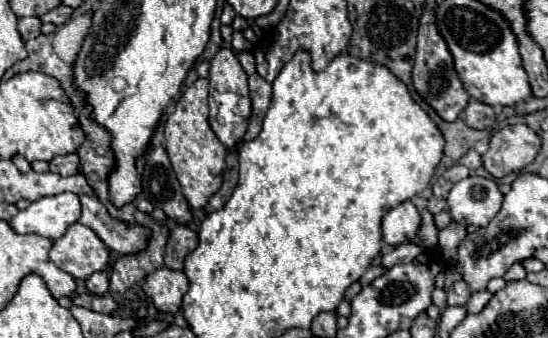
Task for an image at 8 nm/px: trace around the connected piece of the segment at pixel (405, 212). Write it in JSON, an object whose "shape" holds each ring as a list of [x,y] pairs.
{"shape":[[[410,201],[400,203],[382,217],[382,237],[388,245],[400,245],[404,241],[414,239],[418,229],[420,213]]]}

